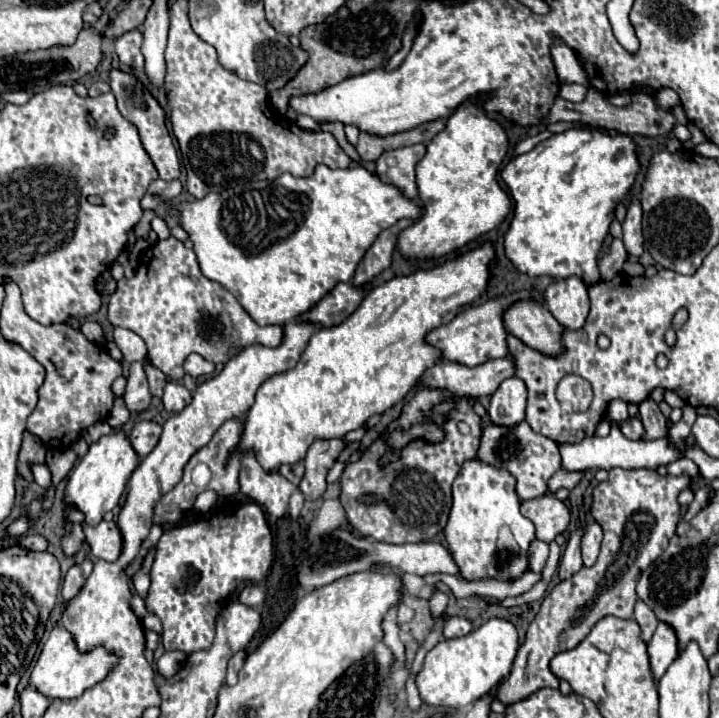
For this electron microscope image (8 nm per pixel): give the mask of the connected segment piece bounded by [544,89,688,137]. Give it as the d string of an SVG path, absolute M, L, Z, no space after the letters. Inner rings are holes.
M590 89L586 99L580 101L580 103L572 103L572 101L566 101L562 97L556 97L548 117L544 119L544 123L556 123L556 121L580 121L580 123L588 123L588 125L600 125L600 127L606 127L606 129L616 129L620 133L628 133L628 135L670 135L670 131L676 127L676 125L688 125L688 119L686 119L686 113L682 109L682 105L676 105L674 109L668 109L668 111L662 111L662 109L656 109L654 105L654 99L650 95L644 95L644 93L634 93L632 95L632 103L628 107L614 107L602 93L598 93L596 89Z

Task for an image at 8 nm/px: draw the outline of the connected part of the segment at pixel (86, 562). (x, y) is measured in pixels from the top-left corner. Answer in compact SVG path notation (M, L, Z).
M88 557L82 559L82 563L76 563L76 565L72 565L72 569L68 569L64 583L62 583L62 597L66 601L70 601L80 591L86 577L90 575L90 571L92 571L92 561Z

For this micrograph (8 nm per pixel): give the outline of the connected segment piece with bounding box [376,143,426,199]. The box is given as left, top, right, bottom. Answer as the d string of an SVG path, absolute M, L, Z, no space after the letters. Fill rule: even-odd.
M422 143L382 153L376 161L376 175L384 183L392 183L400 187L406 197L416 199L418 191L414 181L414 167L424 157L424 153L426 153L426 147Z

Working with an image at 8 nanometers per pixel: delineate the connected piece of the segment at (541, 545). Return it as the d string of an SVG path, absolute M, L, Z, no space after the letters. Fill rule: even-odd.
M534 541L532 547L530 547L530 569L536 571L536 573L540 573L540 571L544 569L544 565L546 565L548 553L550 553L548 543L544 543L544 541Z

